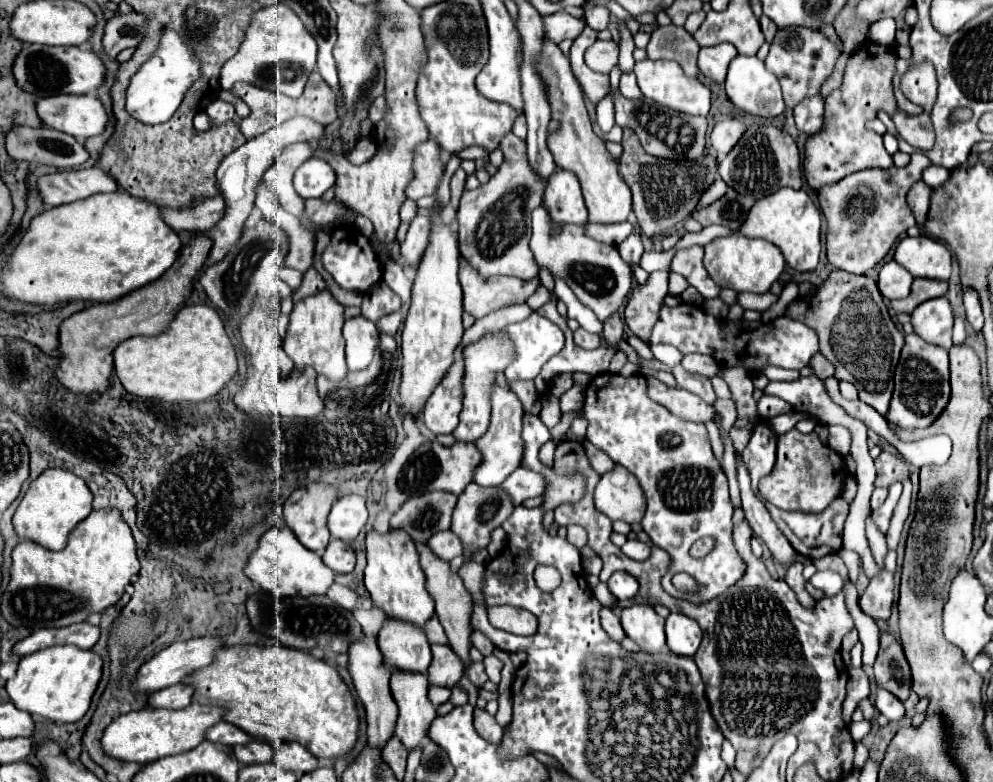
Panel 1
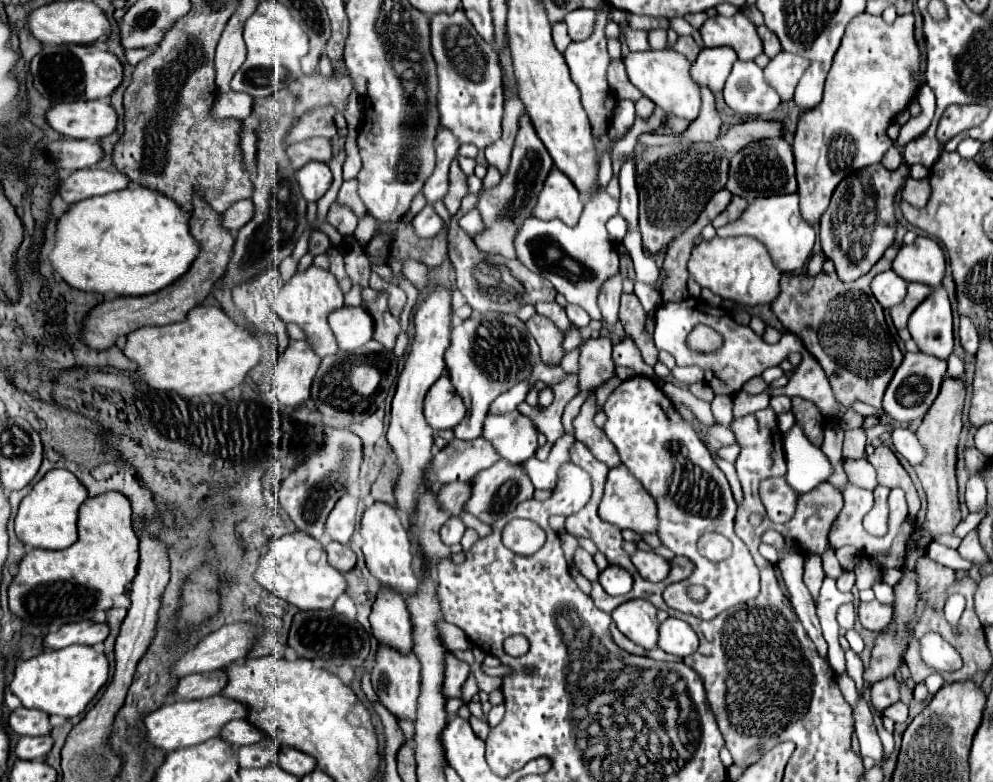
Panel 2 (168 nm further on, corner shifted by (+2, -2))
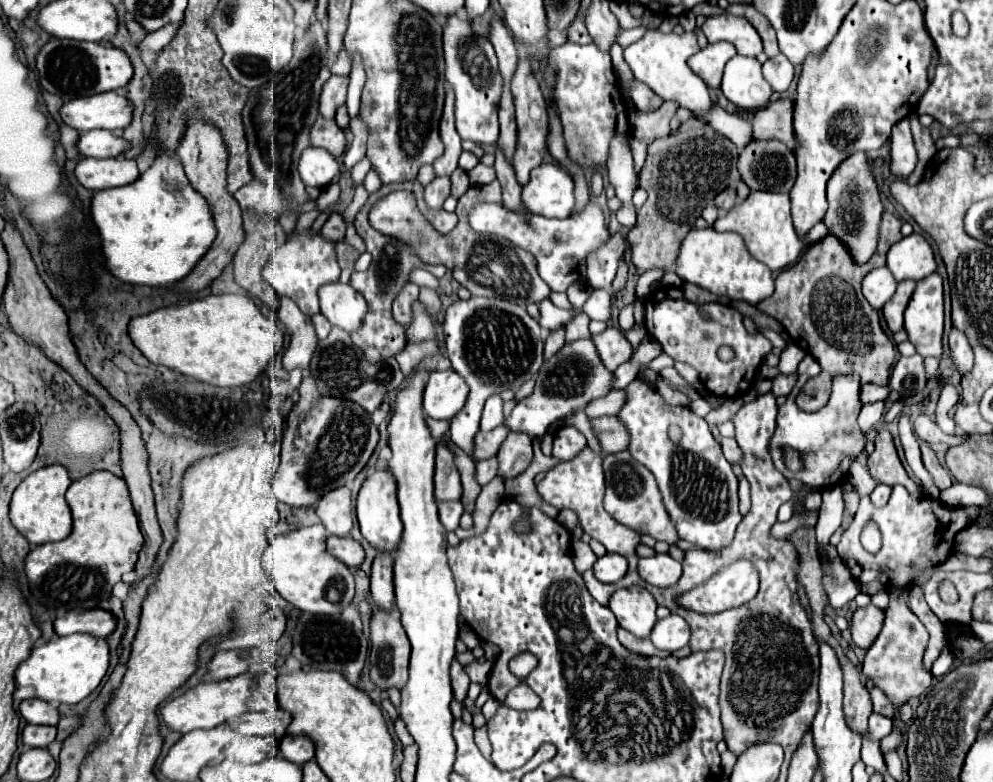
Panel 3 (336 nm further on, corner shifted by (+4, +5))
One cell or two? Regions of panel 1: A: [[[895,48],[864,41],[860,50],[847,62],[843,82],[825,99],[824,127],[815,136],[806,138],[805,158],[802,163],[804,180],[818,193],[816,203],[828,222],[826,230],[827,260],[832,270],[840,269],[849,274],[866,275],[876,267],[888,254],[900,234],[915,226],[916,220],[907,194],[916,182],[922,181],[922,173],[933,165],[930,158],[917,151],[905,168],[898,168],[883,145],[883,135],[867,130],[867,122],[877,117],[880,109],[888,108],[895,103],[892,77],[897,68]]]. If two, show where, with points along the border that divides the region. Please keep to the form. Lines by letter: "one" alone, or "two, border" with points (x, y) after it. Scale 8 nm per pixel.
A: two, border (894, 165), (887, 168), (867, 167), (859, 169), (838, 181), (822, 185), (817, 191)

